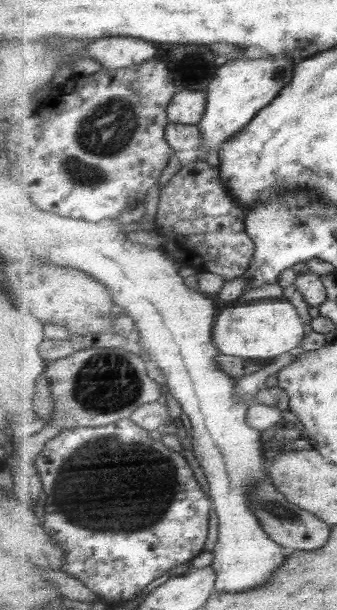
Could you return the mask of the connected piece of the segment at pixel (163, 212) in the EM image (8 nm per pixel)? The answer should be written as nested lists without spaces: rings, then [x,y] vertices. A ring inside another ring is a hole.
[[[197,160],[182,166],[163,188],[156,217],[157,231],[164,236],[164,247],[166,246],[168,254],[172,254],[180,265],[219,274],[229,283],[244,277],[255,261],[257,246],[247,230],[247,215],[247,210],[228,190],[228,183],[224,182],[221,167],[214,167],[206,160]],[[176,248],[184,250],[184,256],[176,256]]]

